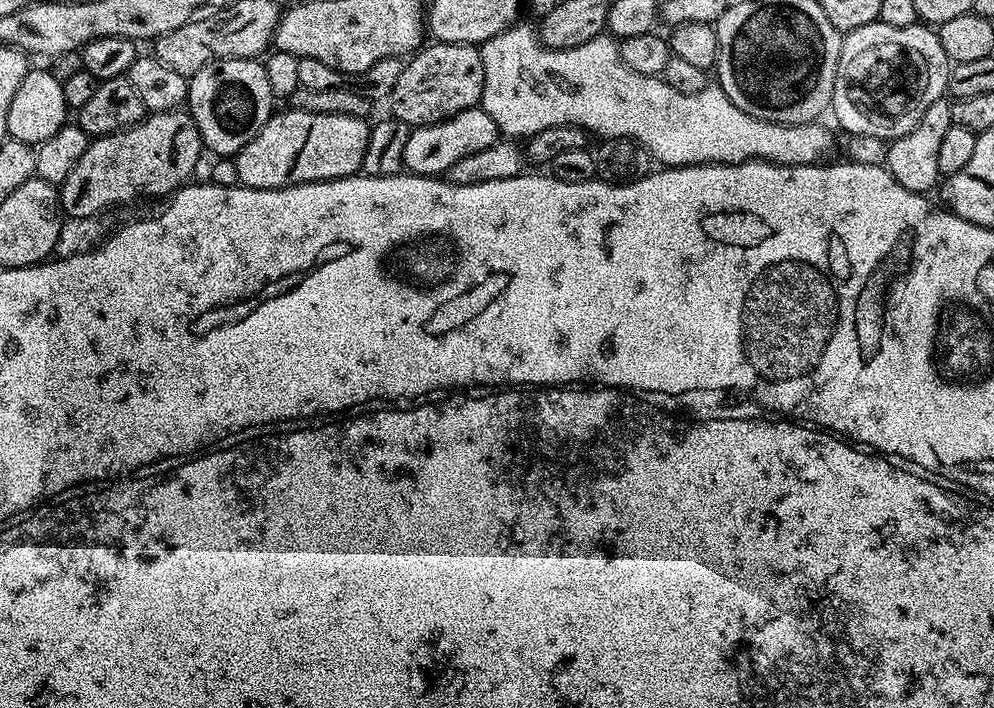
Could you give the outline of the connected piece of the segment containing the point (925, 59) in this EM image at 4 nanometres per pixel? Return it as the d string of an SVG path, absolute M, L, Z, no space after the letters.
M879 22L858 26L858 30L843 33L840 41L831 115L836 115L847 135L870 135L885 142L897 140L902 134L914 130L918 118L922 118L922 114L947 93L949 67L950 61L946 50L942 50L939 35L923 22L905 28Z

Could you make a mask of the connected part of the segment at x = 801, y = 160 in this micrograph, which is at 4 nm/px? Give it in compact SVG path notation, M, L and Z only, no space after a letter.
M516 22L502 34L498 34L494 38L487 40L484 44L479 45L479 50L482 66L484 67L484 85L482 86L482 98L480 99L479 107L483 108L486 114L490 114L490 118L494 118L500 133L508 138L521 138L520 136L531 138L534 134L538 134L550 126L566 126L570 124L584 129L585 132L596 138L607 138L609 136L622 138L623 136L629 136L631 140L638 141L651 154L653 161L674 168L685 168L687 164L741 164L747 160L766 160L770 164L814 164L823 161L827 157L824 155L832 148L832 136L823 128L823 123L775 124L769 120L754 118L750 114L746 114L746 110L738 110L738 106L734 106L734 102L730 102L728 95L718 86L709 86L698 90L698 94L687 96L686 94L678 94L678 90L674 90L674 86L670 86L659 76L647 76L646 74L638 74L636 71L630 70L630 66L626 66L626 62L622 62L619 43L608 34L598 35L590 42L586 42L582 46L574 46L570 50L554 50L553 48L547 48L542 43L537 29L533 25L531 28L528 24Z

